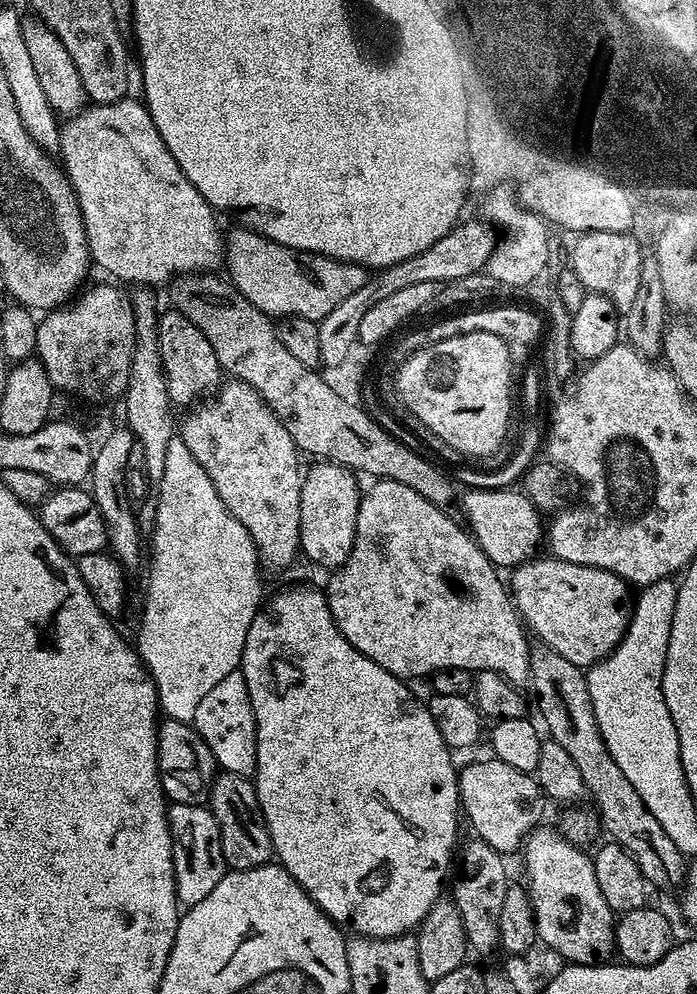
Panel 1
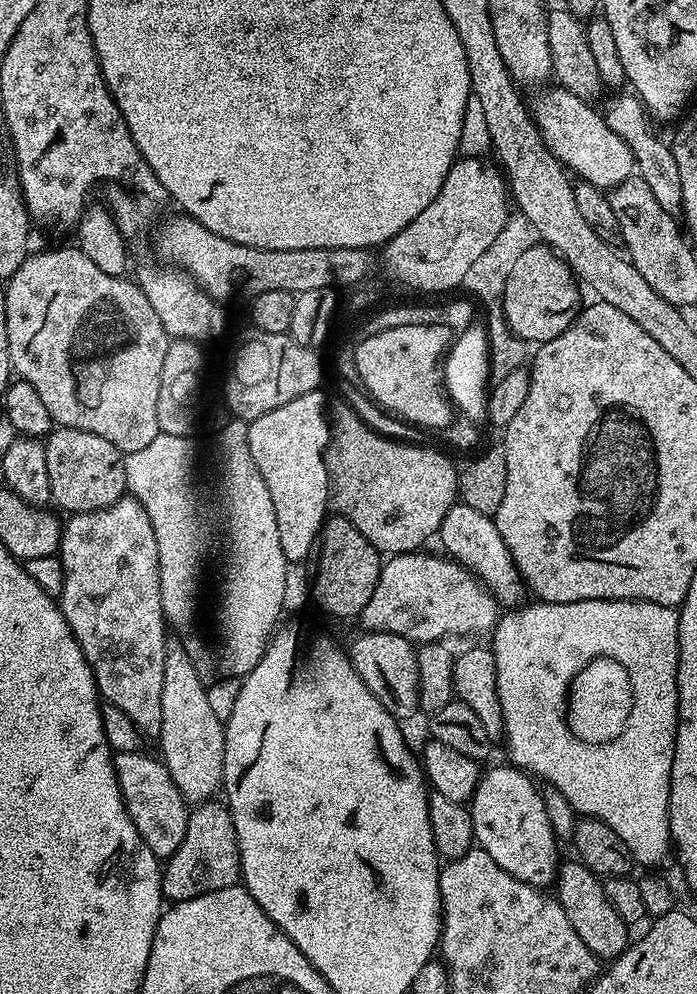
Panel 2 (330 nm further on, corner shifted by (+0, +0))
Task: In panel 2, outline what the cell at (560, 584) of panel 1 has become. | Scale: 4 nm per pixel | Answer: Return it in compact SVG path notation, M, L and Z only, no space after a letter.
M457 502L452 505L446 518L442 518L439 540L441 546L445 548L443 551L451 559L460 561L469 572L475 573L483 584L488 585L497 605L508 610L516 610L525 603L526 585L520 569L516 567L510 550L506 550L506 542L502 542L502 534L498 534L498 526L492 516L479 513L473 506Z

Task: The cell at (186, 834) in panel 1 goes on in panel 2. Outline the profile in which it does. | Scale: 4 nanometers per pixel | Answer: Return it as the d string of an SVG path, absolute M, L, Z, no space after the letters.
M146 752L115 753L116 777L134 830L138 830L142 842L150 846L157 860L164 862L179 850L182 838L186 838L190 805L178 790L174 778L170 778L170 770L163 759L147 756Z

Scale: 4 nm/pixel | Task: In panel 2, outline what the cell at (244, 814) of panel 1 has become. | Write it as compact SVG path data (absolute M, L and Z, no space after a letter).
M213 798L193 807L188 814L186 838L162 868L162 890L165 901L179 902L198 898L207 892L235 888L241 883L240 851L232 815L223 799Z

